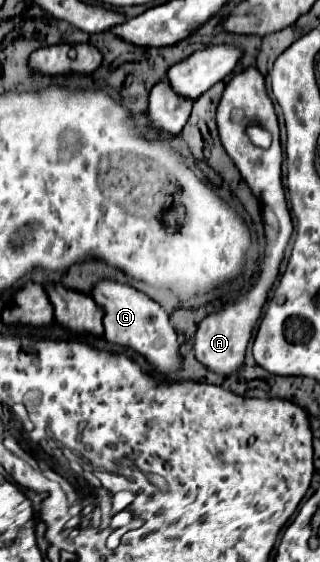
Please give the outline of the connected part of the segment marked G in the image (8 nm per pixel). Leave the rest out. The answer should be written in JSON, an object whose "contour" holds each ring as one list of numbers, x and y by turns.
{"contour":[[111,280,99,282,93,288,91,298,105,312,103,326,105,326,105,340,107,342,135,350,161,376,169,376,171,372,177,372,183,366,183,358,179,354,181,344,177,338,177,332,171,328,169,316,159,304,149,300,145,294,137,292,135,288,119,284,119,282,111,282]]}

